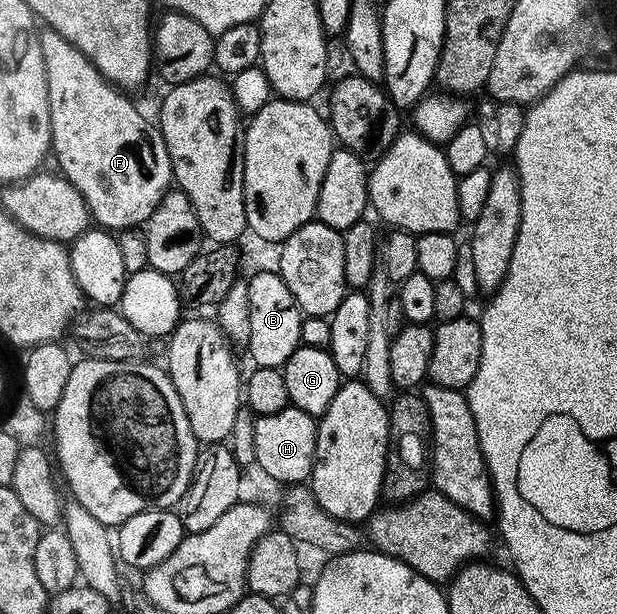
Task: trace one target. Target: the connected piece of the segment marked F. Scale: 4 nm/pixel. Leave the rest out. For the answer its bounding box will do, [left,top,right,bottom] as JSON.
[38,26,174,230]

